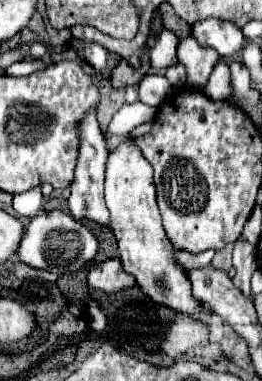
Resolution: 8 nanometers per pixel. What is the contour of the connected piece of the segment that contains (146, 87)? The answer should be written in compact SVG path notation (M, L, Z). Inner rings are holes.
M148 74L140 82L138 88L140 88L140 102L144 102L144 104L162 104L166 100L166 96L170 96L172 84L164 76Z

